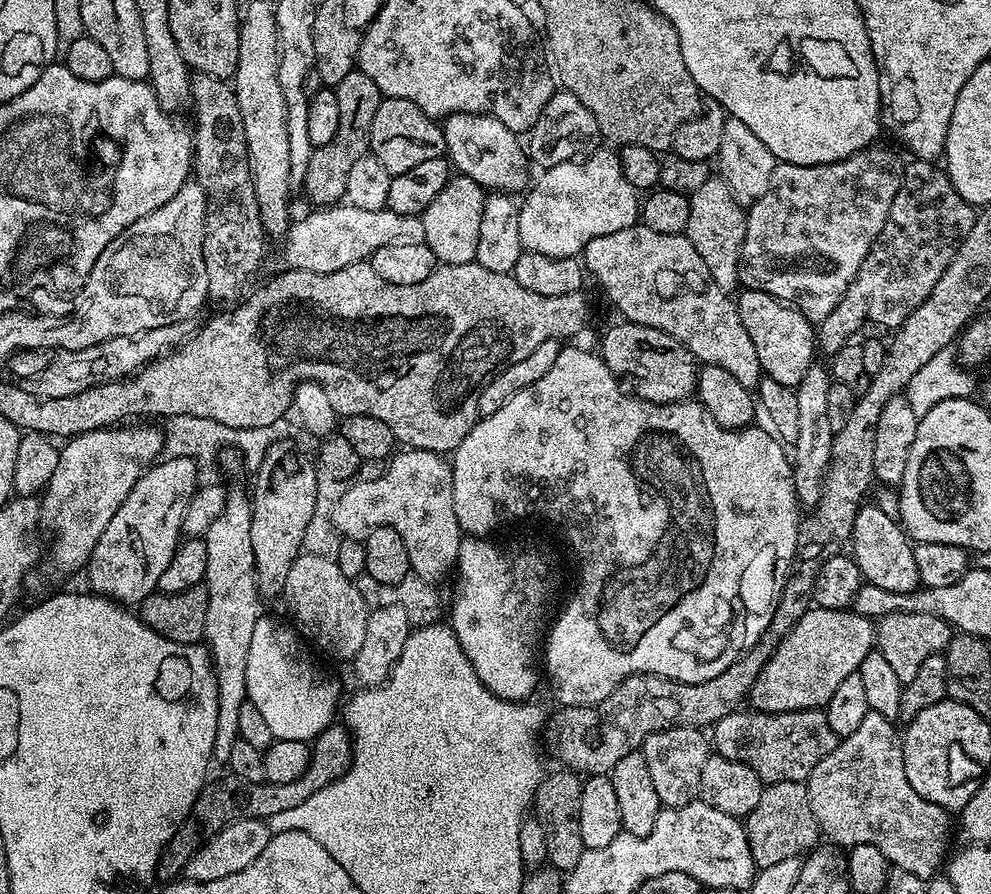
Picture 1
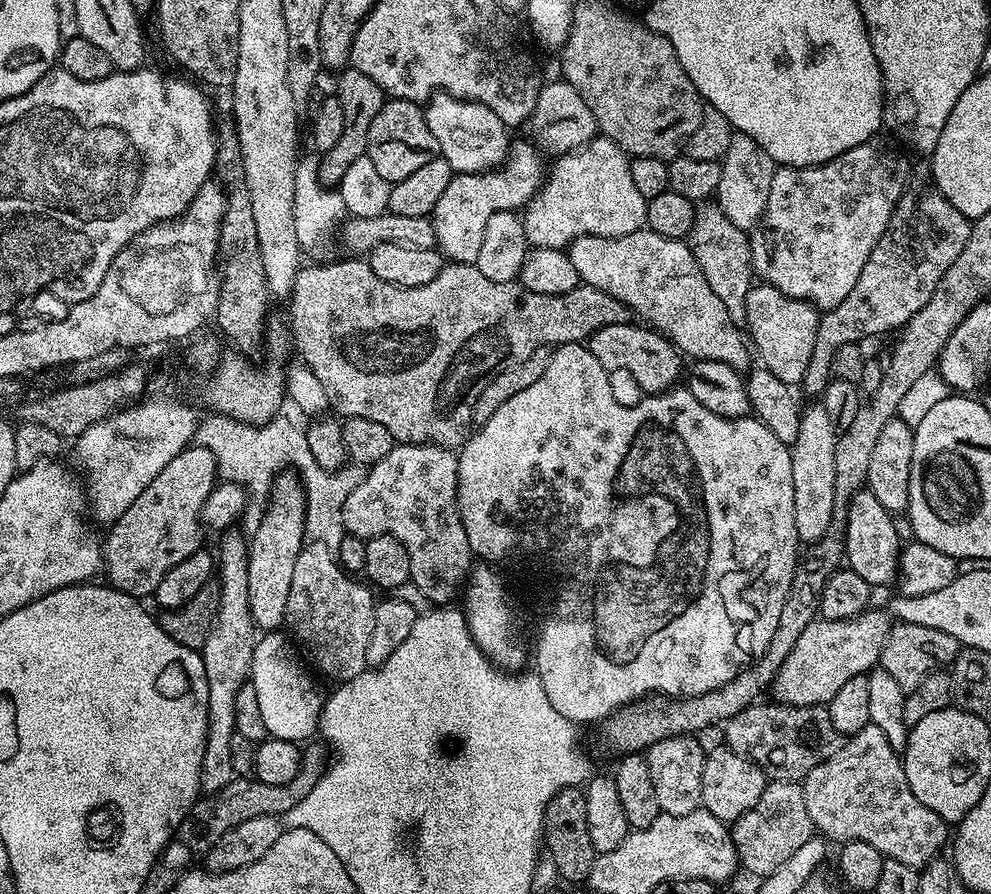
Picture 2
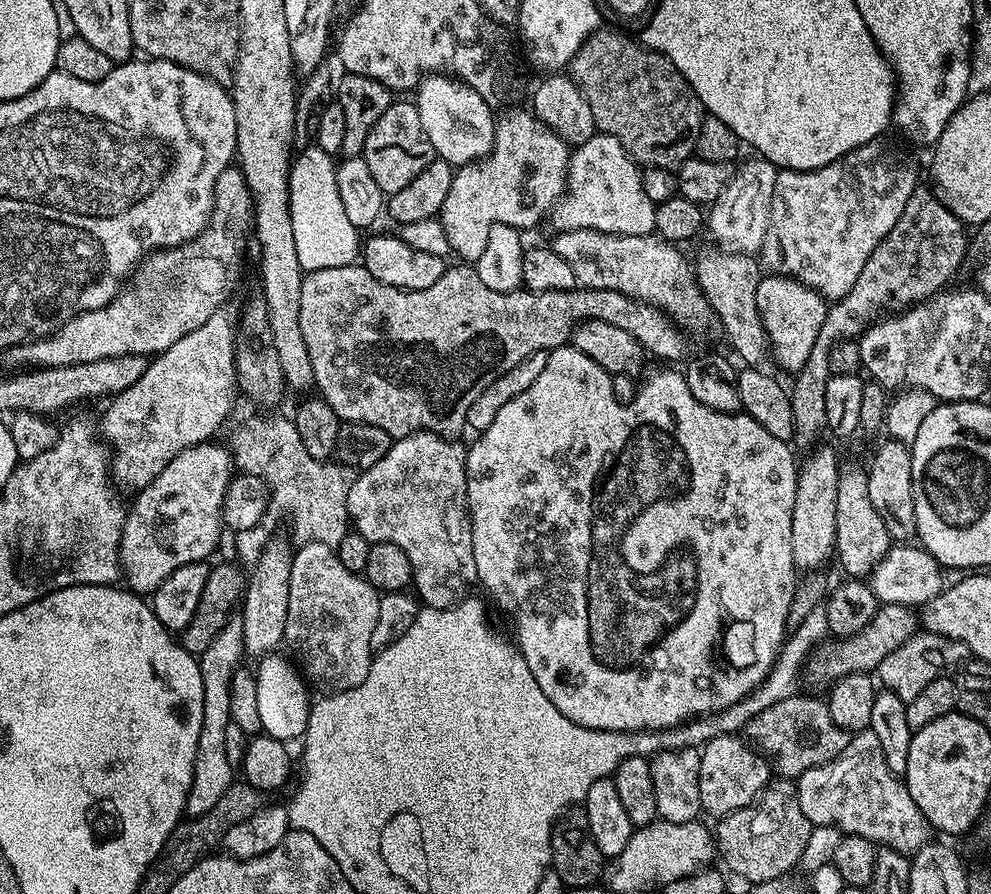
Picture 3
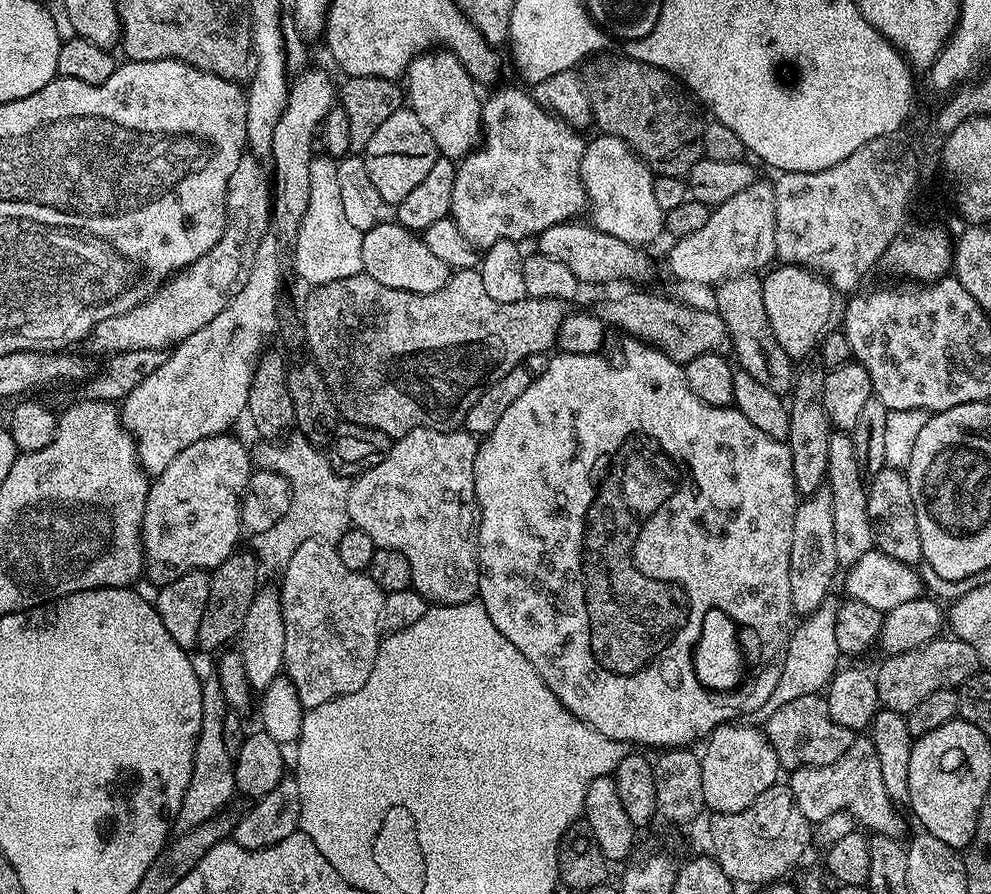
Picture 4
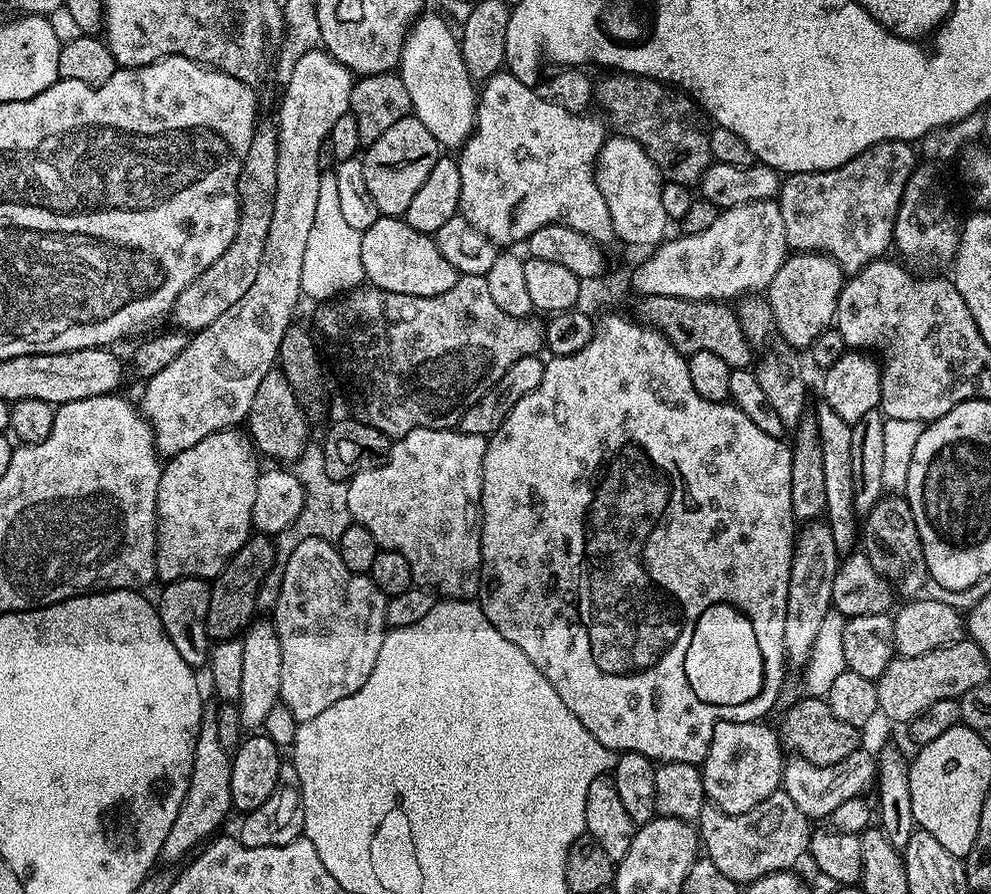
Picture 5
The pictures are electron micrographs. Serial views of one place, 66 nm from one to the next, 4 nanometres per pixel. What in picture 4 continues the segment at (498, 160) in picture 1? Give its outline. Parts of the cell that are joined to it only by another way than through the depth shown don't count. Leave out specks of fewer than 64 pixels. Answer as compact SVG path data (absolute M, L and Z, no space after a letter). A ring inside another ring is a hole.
M447 50L421 51L408 63L407 80L407 103L412 112L418 114L418 122L422 122L422 126L426 126L426 130L430 130L430 138L434 138L436 151L441 157L463 158L479 145L482 139L482 96L476 93L477 85L456 55Z

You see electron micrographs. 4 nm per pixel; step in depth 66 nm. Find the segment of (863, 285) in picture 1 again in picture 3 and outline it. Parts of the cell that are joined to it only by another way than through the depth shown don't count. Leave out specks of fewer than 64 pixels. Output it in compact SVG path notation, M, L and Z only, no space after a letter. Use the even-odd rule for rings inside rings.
M920 186L910 194L902 218L894 222L894 230L878 242L874 254L866 258L866 266L862 266L862 274L858 274L854 286L850 286L847 294L835 301L826 318L822 318L822 330L818 330L818 342L814 342L810 358L806 358L806 366L791 377L790 410L794 410L796 427L791 443L797 449L811 449L817 443L816 432L825 431L826 382L833 375L830 370L833 344L840 340L856 340L881 314L895 314L932 299L949 283L947 280L959 270L964 260L964 251L968 248L964 231L965 225L946 208L935 191L928 189L927 192L924 186Z

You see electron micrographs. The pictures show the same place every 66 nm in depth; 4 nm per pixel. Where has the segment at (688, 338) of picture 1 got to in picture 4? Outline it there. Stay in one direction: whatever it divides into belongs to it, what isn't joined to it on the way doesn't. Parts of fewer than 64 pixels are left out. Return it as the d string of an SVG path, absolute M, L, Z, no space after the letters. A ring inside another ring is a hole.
M565 222L555 224L542 230L535 237L535 251L546 258L554 258L563 262L574 274L574 278L581 285L608 284L621 276L624 280L640 280L648 272L647 251L641 250L635 244L628 244L625 240L614 238L610 234L601 232L599 227L587 228L580 222Z

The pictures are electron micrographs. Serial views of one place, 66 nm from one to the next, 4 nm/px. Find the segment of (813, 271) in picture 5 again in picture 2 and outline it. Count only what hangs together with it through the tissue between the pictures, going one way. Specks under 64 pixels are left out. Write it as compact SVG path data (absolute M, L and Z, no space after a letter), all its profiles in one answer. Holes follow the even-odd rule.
M763 282L753 283L752 289L746 294L744 324L755 355L756 352L760 355L759 363L768 368L770 374L782 378L782 382L793 386L799 385L801 378L806 374L806 366L810 363L810 353L814 350L814 338L818 338L820 318L821 313L805 300L790 298L786 294L782 294L782 290Z

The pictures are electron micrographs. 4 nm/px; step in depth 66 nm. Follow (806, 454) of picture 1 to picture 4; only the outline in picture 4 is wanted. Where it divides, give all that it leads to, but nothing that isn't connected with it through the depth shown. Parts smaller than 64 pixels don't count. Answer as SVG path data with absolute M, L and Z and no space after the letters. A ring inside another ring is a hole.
M827 487L821 488L814 493L813 496L801 499L796 505L796 513L794 514L794 538L790 542L790 598L792 599L792 611L800 618L807 618L811 616L814 610L818 610L829 599L828 591L832 588L832 575L841 567L838 562L838 550L834 550L834 518L832 517L832 496L828 493Z

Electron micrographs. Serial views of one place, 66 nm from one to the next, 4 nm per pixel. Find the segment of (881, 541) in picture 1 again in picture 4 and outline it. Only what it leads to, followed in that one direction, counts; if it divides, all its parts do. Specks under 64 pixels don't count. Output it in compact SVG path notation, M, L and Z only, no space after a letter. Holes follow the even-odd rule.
M832 430L828 434L828 471L826 487L832 496L834 518L834 550L838 550L841 566L850 566L862 554L873 551L874 533L868 520L866 476L855 457L855 446L851 435L844 430Z

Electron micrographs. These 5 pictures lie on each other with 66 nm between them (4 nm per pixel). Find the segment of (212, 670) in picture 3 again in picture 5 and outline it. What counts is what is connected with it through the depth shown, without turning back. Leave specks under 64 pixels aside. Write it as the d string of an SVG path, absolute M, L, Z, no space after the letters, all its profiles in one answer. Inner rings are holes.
M212 706L205 707L204 720L200 723L194 746L194 766L190 774L186 798L178 810L178 818L174 818L174 826L170 826L170 834L166 834L166 842L162 842L160 860L163 863L172 864L175 860L182 859L187 852L195 853L209 837L221 831L220 823L227 818L228 812L233 811L230 798L231 769L232 758L229 749L218 742L216 709Z

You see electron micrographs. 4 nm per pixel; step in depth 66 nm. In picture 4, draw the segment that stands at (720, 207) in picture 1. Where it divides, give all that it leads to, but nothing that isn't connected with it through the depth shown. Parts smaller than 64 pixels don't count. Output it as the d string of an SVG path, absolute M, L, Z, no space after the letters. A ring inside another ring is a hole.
M749 274L743 278L737 278L729 283L719 285L715 289L716 304L714 303L714 308L728 323L734 356L740 359L739 367L745 372L754 374L754 378L758 378L758 382L762 382L762 386L768 386L770 390L779 394L788 394L794 387L798 372L792 369L793 357L788 356L786 350L782 350L782 346L778 344L778 338L774 338L774 330L770 330L770 317L766 314L766 305L762 303L762 283L759 279L756 279L755 275Z

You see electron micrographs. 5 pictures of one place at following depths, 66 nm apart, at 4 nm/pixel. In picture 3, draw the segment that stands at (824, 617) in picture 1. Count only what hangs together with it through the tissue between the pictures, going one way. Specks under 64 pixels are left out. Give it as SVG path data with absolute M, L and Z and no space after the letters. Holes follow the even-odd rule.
M880 604L874 618L858 634L842 636L829 642L821 643L812 649L806 661L806 676L816 684L827 685L829 682L841 680L846 674L855 672L871 673L886 658L886 654L894 654L902 642L909 640L918 631L918 616L905 604Z

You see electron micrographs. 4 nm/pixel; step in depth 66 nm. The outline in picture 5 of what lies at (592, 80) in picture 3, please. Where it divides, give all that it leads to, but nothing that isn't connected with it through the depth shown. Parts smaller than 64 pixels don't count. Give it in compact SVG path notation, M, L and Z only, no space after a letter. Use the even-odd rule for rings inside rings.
M608 74L594 88L595 99L608 111L607 119L617 133L634 138L660 168L660 175L673 184L699 185L704 172L714 163L710 138L700 125L701 113L691 95L649 76Z

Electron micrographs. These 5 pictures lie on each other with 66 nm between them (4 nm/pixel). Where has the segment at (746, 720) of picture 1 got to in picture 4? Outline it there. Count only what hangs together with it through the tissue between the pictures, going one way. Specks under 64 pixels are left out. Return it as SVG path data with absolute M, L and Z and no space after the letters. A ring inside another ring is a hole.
M823 695L794 698L794 702L786 702L786 706L772 708L772 717L762 731L774 746L781 765L793 770L802 767L820 767L838 762L846 750L854 747L854 733L846 726L838 726L834 718L830 718L827 699Z

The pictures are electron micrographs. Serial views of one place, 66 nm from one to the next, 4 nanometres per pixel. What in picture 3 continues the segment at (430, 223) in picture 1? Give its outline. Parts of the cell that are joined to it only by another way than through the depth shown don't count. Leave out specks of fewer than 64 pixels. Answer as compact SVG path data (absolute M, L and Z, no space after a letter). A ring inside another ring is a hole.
M527 107L524 108L512 108L501 116L499 113L492 150L481 160L459 165L453 171L450 190L446 194L446 202L442 202L438 219L446 230L452 252L464 259L461 261L475 262L482 258L482 250L486 250L486 238L490 238L490 226L505 224L521 230L534 227L543 216L545 219L551 213L568 184L569 144L551 132Z

